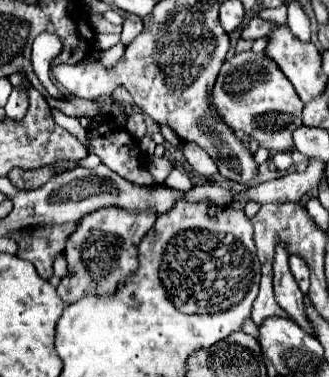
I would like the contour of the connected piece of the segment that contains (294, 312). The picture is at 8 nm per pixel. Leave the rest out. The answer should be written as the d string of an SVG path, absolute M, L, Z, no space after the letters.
M277 250L277 258L273 262L273 282L275 282L275 298L277 304L289 314L289 318L293 322L297 322L307 334L313 334L313 326L307 320L305 314L305 294L299 290L293 274L289 272L289 264L287 264L289 254L285 254L285 250Z

